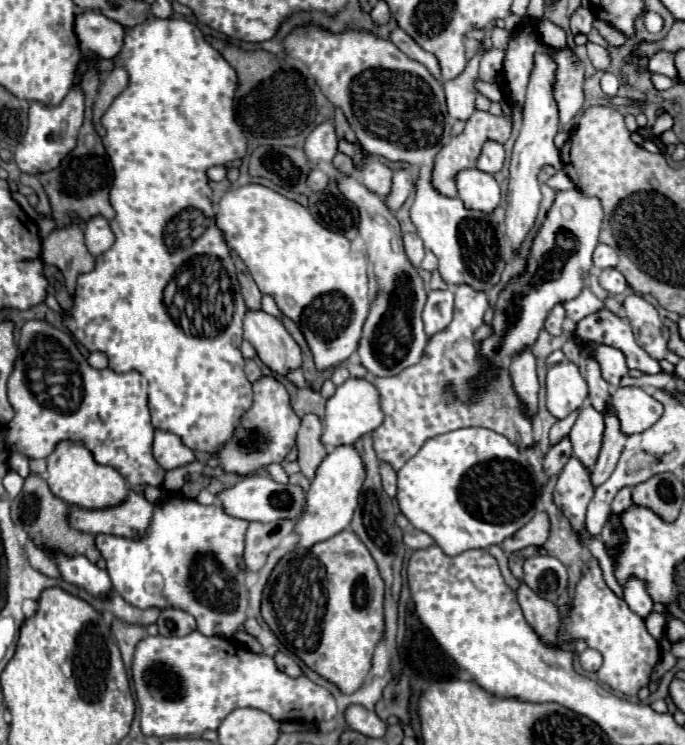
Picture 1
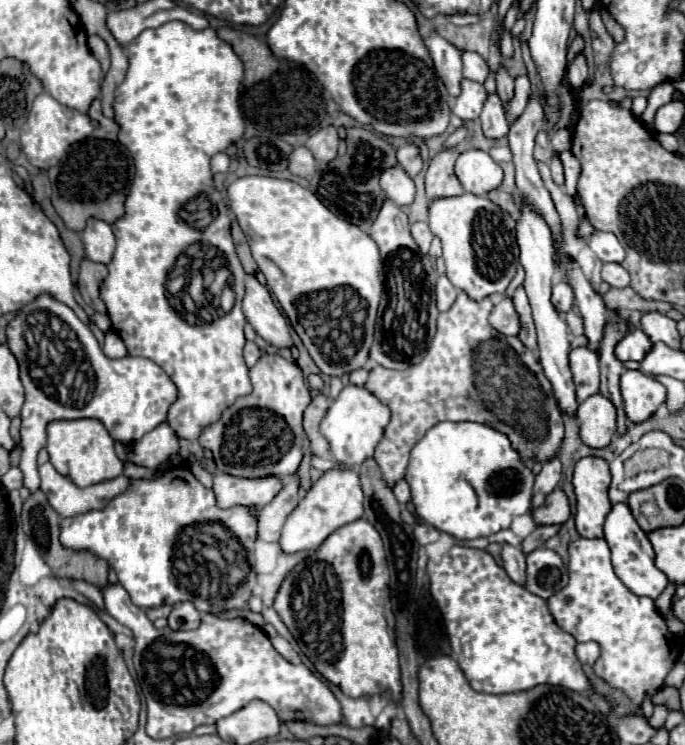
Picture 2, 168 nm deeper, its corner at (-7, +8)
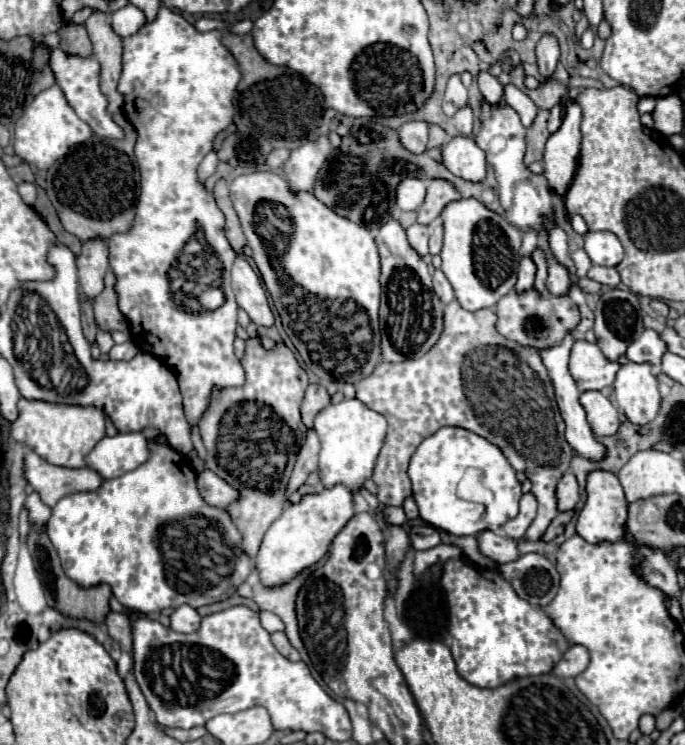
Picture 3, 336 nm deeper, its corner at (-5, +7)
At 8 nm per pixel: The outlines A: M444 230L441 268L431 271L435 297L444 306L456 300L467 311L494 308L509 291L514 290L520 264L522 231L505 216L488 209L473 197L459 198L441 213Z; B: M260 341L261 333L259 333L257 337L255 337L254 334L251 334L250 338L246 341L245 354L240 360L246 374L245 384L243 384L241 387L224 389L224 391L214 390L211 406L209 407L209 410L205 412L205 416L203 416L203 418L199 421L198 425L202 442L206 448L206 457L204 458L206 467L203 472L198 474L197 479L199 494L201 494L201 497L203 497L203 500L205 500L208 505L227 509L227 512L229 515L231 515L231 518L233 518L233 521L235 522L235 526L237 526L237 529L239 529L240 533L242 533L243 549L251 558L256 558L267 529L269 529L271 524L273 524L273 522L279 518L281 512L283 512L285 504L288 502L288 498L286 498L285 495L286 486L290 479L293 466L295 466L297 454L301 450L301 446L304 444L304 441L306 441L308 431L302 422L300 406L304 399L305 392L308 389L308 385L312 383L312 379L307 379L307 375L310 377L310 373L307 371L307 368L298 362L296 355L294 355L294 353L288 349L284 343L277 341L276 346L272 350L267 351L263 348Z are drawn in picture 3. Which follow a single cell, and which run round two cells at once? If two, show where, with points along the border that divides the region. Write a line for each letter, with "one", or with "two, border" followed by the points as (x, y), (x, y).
A: two, border (441, 268), (440, 270), (450, 284), (456, 299)
B: two, border (205, 468), (224, 478), (238, 491), (239, 498), (225, 507)

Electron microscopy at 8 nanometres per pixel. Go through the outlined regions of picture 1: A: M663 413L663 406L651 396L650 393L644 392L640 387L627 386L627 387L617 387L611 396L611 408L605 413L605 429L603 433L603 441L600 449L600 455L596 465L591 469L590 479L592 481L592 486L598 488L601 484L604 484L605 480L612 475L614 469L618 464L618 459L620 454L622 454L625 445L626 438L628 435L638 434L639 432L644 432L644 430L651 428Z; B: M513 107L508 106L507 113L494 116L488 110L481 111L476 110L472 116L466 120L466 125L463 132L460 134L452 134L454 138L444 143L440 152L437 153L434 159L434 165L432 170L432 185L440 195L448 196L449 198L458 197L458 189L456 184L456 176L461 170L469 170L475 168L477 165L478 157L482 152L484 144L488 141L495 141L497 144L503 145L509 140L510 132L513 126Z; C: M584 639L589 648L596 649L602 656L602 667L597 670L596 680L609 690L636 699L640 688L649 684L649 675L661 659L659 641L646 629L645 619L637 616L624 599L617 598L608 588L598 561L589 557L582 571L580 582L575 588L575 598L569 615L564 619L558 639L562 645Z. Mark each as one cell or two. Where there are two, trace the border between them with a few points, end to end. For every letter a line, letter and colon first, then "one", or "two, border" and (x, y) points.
A: two, border (612, 406), (620, 431), (626, 437)
B: one
C: one

